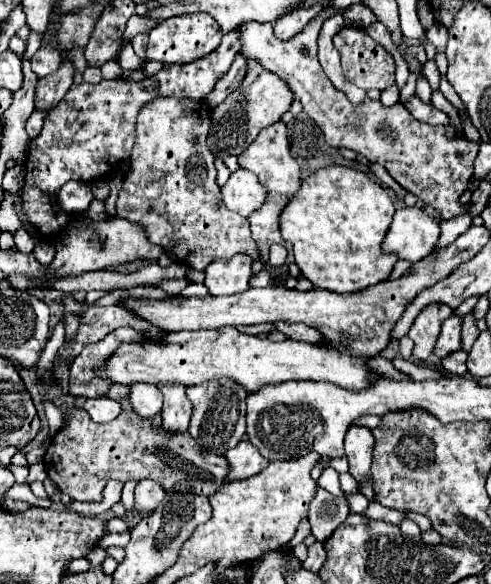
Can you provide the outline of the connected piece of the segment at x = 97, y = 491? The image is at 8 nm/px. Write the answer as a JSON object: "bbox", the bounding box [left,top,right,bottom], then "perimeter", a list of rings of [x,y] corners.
{"bbox":[44,396,228,502],"perimeter":[[[130,396],[120,398],[118,402],[122,402],[122,414],[106,424],[96,424],[84,410],[72,408],[64,428],[52,438],[44,454],[44,466],[60,492],[78,502],[100,502],[108,478],[120,482],[150,478],[164,490],[170,490],[178,480],[186,478],[200,496],[212,496],[224,484],[228,474],[224,456],[200,450],[198,442],[194,442],[188,432],[170,438],[170,434],[162,434],[162,428],[154,430],[152,420],[134,414]]]}

